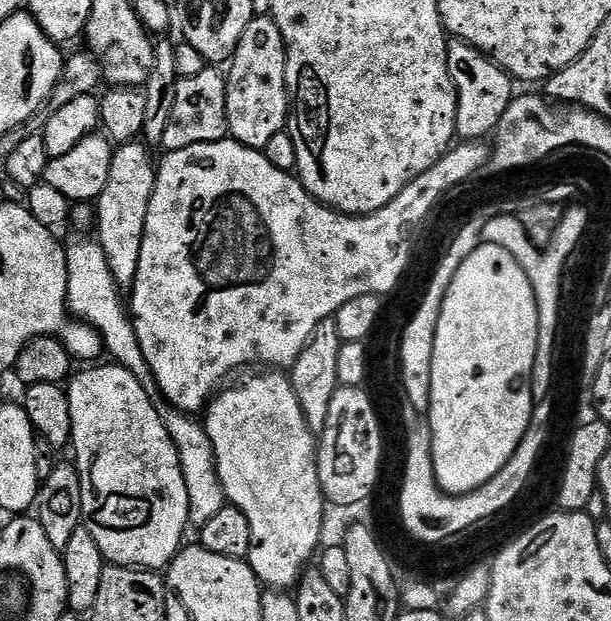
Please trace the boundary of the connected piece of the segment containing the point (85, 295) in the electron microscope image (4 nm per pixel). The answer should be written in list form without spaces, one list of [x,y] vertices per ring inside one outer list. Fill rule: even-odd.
[[[98,239],[75,240],[66,245],[67,250],[67,306],[70,315],[76,321],[88,324],[90,328],[99,331],[103,339],[106,355],[114,363],[121,365],[137,382],[141,382],[141,390],[149,394],[165,430],[169,430],[169,438],[173,438],[173,446],[177,446],[177,454],[181,462],[181,470],[185,474],[185,490],[189,490],[190,523],[202,526],[225,506],[223,487],[215,469],[215,455],[213,446],[207,437],[207,429],[198,419],[192,418],[186,412],[178,412],[159,393],[157,378],[153,378],[153,370],[149,370],[149,362],[145,362],[145,354],[141,354],[141,342],[137,342],[137,334],[132,317],[125,307],[125,300],[121,297],[121,289],[109,274],[109,262],[105,262],[105,254],[101,250]]]

